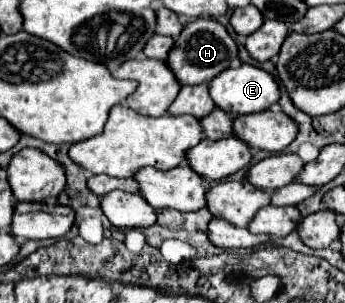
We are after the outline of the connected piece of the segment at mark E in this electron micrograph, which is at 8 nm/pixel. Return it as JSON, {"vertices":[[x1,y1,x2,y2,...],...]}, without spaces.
{"vertices":[[241,65,237,69,225,69,223,73,219,73,215,79,211,79,209,83,209,93,211,99,215,101,215,105,231,115,249,115,249,113,259,113,265,111,267,107,271,107,273,103,279,101,279,87,275,83,275,79,253,65]]}

